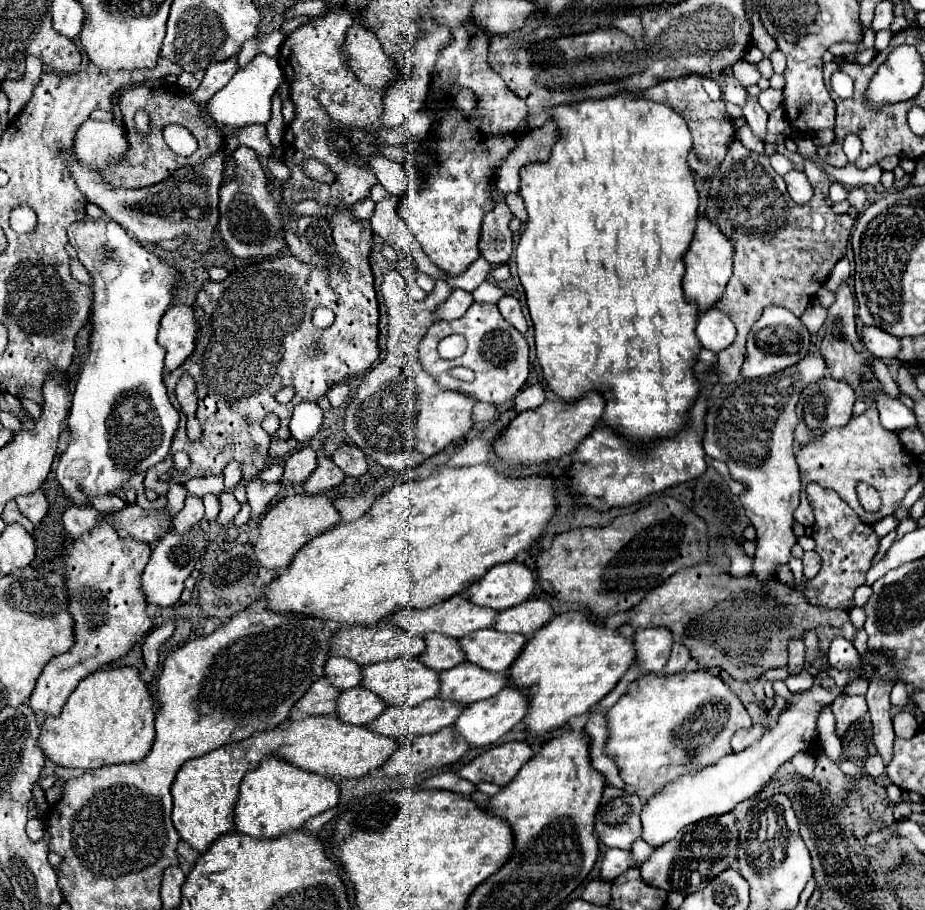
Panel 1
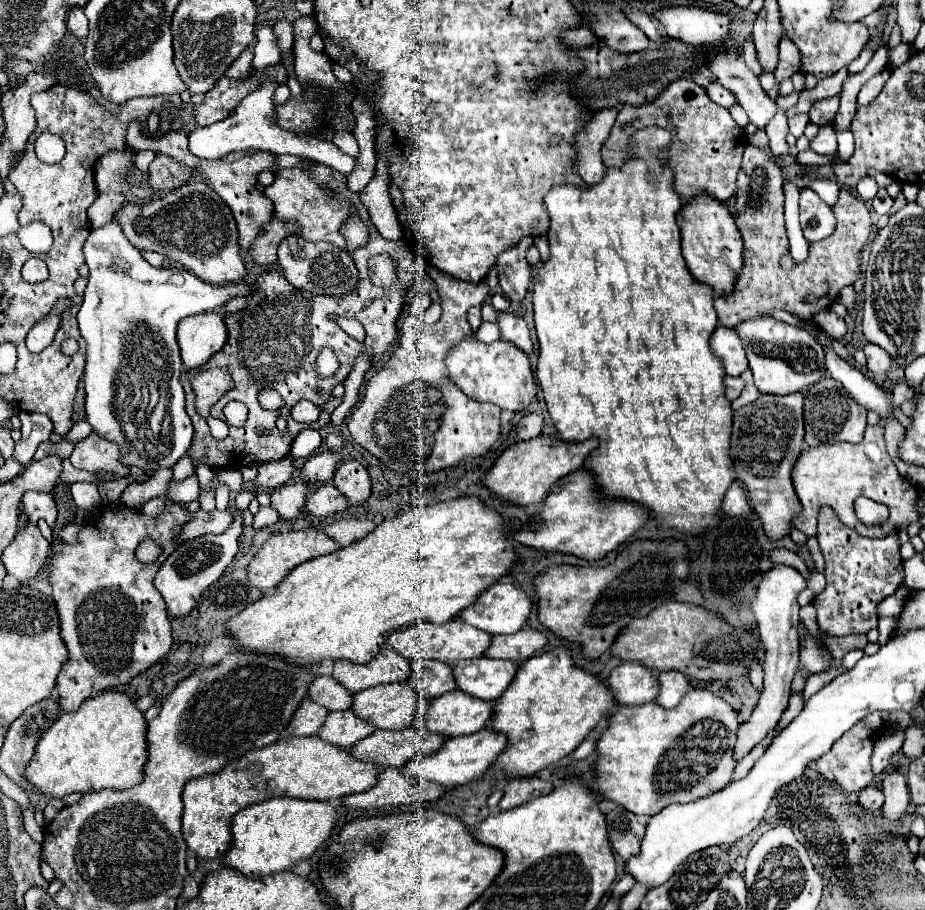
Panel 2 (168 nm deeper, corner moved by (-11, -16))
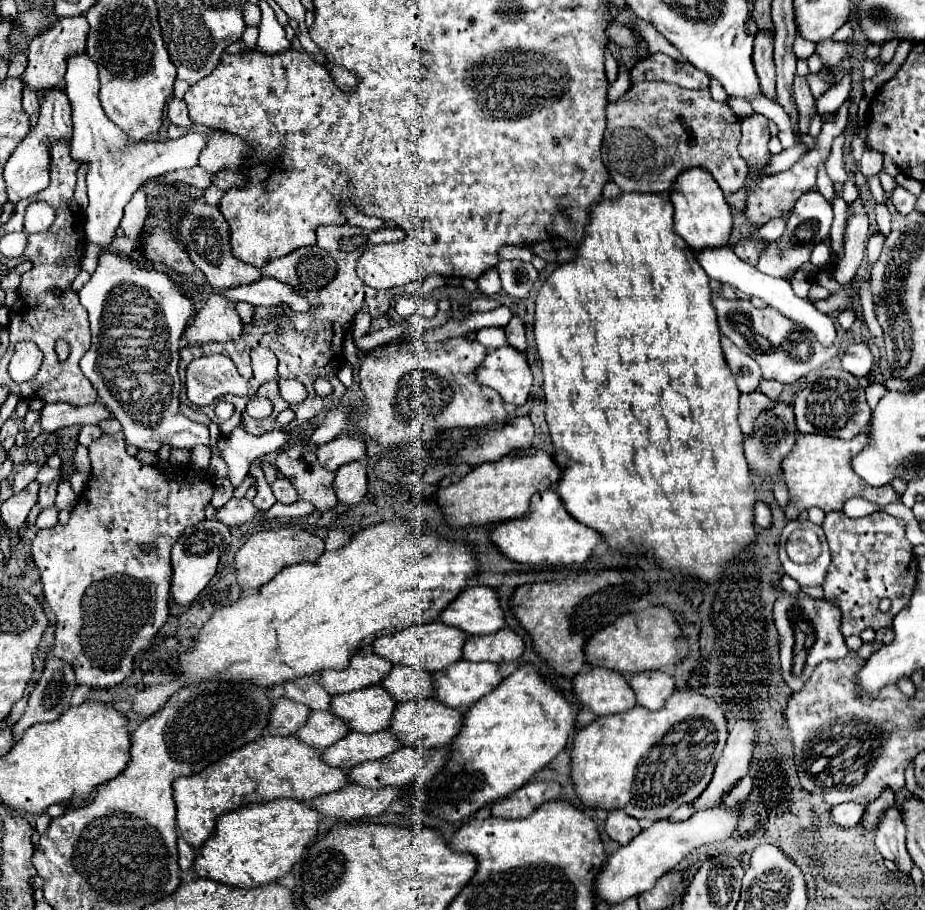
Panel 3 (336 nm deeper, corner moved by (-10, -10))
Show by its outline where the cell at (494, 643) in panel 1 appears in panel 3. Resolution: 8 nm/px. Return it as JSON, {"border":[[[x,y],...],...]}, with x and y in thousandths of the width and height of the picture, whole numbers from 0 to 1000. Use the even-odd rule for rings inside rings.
{"border":[[[495,725],[484,734],[469,738],[471,767],[489,778],[506,778],[543,749],[541,730]]]}

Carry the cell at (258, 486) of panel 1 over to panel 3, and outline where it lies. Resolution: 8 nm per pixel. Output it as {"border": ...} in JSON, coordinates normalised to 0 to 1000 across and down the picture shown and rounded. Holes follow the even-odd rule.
{"border":[[[303,523],[303,525],[298,525],[298,527],[294,530],[294,541],[296,541],[298,549],[305,552],[305,554],[316,554],[316,552],[322,549],[320,536],[318,536],[318,534],[314,532],[314,527],[309,527],[307,523]]]}

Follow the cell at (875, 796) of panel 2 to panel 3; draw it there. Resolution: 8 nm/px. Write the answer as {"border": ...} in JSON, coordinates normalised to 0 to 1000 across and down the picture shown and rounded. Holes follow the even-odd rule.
{"border":[[[910,881],[906,886],[902,886],[897,892],[899,892],[899,901],[908,908],[925,908],[934,892],[936,892],[936,881]]]}

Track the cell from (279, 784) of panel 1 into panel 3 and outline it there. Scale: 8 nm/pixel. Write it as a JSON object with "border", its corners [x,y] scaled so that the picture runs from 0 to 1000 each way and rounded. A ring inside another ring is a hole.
{"border":[[[301,877],[288,884],[268,884],[253,892],[240,895],[234,903],[231,919],[212,936],[210,954],[218,965],[229,965],[229,967],[236,967],[249,974],[259,974],[259,976],[277,976],[294,967],[301,967],[316,956],[316,952],[326,943],[326,936],[331,934],[331,930],[339,923],[344,912],[344,899],[346,899],[344,890],[318,877]]]}

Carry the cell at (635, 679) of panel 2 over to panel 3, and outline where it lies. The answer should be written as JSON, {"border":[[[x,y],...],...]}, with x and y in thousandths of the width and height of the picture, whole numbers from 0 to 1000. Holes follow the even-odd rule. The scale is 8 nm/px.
{"border":[[[642,734],[636,741],[621,745],[621,763],[629,774],[636,774],[644,787],[677,782],[688,776],[688,763],[681,754],[681,743],[659,734]]]}

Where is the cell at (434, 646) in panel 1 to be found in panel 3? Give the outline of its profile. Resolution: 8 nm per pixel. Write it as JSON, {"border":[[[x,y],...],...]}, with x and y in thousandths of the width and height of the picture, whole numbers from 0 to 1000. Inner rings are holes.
{"border":[[[428,730],[424,738],[413,747],[413,754],[430,769],[439,771],[445,767],[458,769],[469,765],[469,745],[467,738],[454,738],[437,730]]]}

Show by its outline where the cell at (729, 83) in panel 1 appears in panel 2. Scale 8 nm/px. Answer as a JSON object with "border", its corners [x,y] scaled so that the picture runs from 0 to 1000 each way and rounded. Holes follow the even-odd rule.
{"border":[[[769,90],[769,92],[762,97],[762,101],[764,101],[764,105],[766,105],[773,114],[777,114],[777,116],[788,119],[788,116],[795,114],[795,108],[792,108],[777,90]]]}

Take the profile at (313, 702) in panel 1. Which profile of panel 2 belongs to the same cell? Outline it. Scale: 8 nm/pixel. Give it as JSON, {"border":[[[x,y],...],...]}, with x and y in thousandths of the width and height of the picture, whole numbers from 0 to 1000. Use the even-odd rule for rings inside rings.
{"border":[[[328,769],[328,774],[323,774],[319,785],[315,787],[315,793],[310,796],[310,804],[315,809],[341,809],[349,798],[354,785],[356,785],[354,778],[349,776],[345,778],[345,774],[336,769]]]}

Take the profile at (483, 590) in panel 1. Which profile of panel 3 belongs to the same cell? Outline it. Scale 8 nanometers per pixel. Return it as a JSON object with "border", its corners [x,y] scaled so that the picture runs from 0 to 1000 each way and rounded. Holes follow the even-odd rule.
{"border":[[[506,644],[476,675],[476,681],[510,699],[534,697],[547,688],[547,675],[541,668],[536,648],[530,644]]]}

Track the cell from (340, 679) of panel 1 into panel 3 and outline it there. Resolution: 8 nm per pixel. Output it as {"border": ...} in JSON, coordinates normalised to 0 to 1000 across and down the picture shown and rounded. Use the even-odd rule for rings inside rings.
{"border":[[[335,741],[335,743],[309,749],[307,765],[318,771],[326,771],[335,776],[337,780],[355,780],[357,767],[359,767],[359,763],[348,756],[344,741]]]}

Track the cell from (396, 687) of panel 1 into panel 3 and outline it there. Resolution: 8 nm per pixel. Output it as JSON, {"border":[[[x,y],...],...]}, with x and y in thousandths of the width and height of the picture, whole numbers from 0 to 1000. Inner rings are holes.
{"border":[[[406,752],[385,760],[363,763],[357,780],[383,804],[411,804],[419,802],[428,774],[430,771],[413,756],[413,752]]]}

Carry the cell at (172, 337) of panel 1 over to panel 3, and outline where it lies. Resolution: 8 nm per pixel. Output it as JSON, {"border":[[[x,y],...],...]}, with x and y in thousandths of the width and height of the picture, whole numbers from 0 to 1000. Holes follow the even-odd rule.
{"border":[[[227,323],[221,338],[199,360],[197,374],[203,380],[221,380],[229,376],[246,376],[257,371],[262,354],[253,341],[253,332],[244,332],[238,323]]]}

